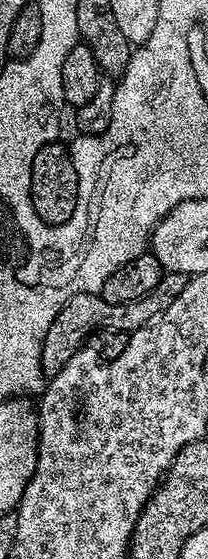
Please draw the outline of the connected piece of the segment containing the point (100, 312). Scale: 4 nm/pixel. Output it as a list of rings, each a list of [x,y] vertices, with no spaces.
[[[172,273],[162,274],[159,285],[155,285],[155,289],[151,289],[151,293],[130,303],[106,303],[104,297],[99,293],[95,295],[75,293],[75,297],[71,297],[71,301],[67,301],[67,305],[63,305],[63,309],[59,309],[55,321],[51,321],[51,329],[47,329],[47,337],[43,337],[42,372],[51,377],[56,371],[63,369],[63,365],[67,365],[67,361],[71,361],[71,357],[75,357],[75,353],[86,346],[89,336],[103,327],[112,331],[132,333],[141,327],[150,326],[168,309],[171,301],[175,301],[175,297],[179,297],[179,293],[183,293],[186,282],[186,276]]]

